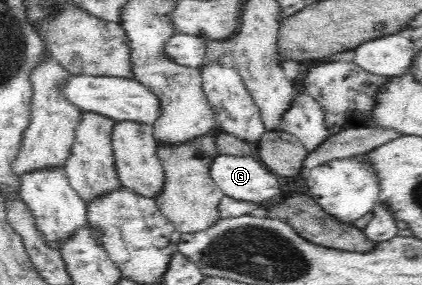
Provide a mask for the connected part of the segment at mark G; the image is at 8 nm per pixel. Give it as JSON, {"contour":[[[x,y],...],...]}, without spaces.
{"contour":[[[217,154],[215,160],[211,162],[209,170],[211,178],[220,190],[235,200],[267,206],[279,202],[282,198],[283,190],[281,190],[277,175],[272,173],[260,160],[254,159],[253,156]]]}

